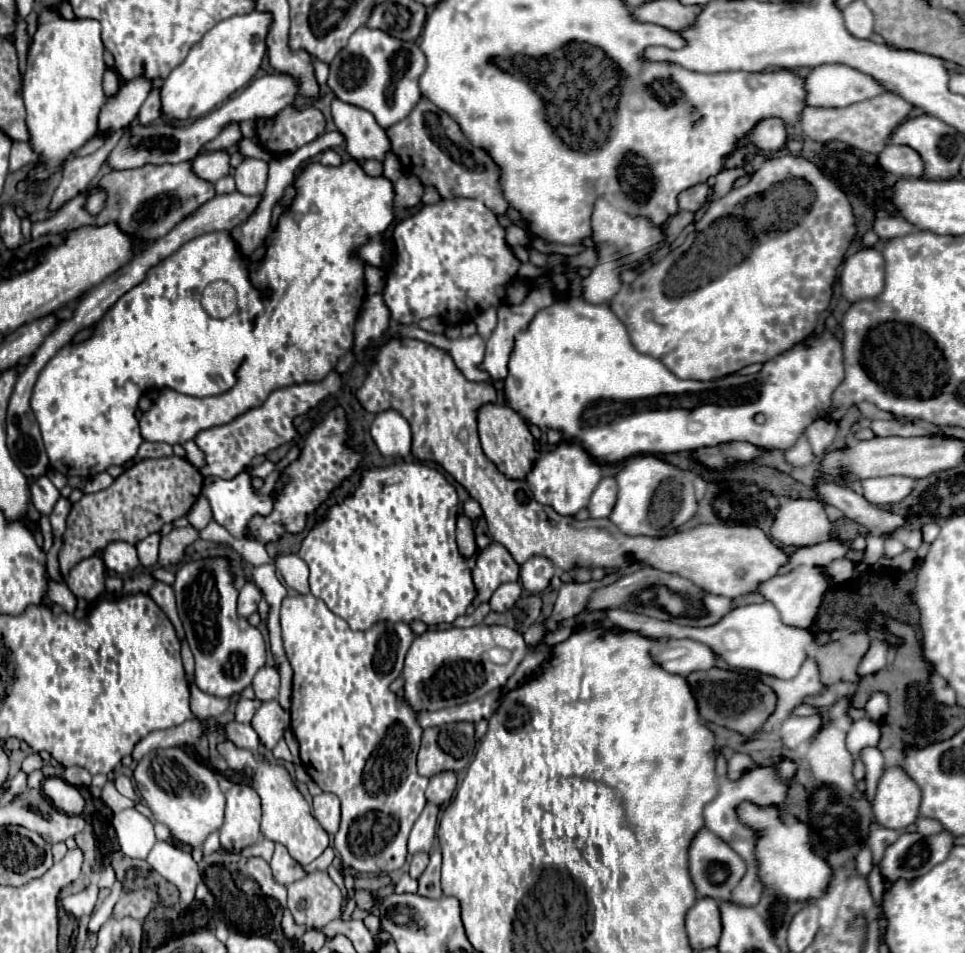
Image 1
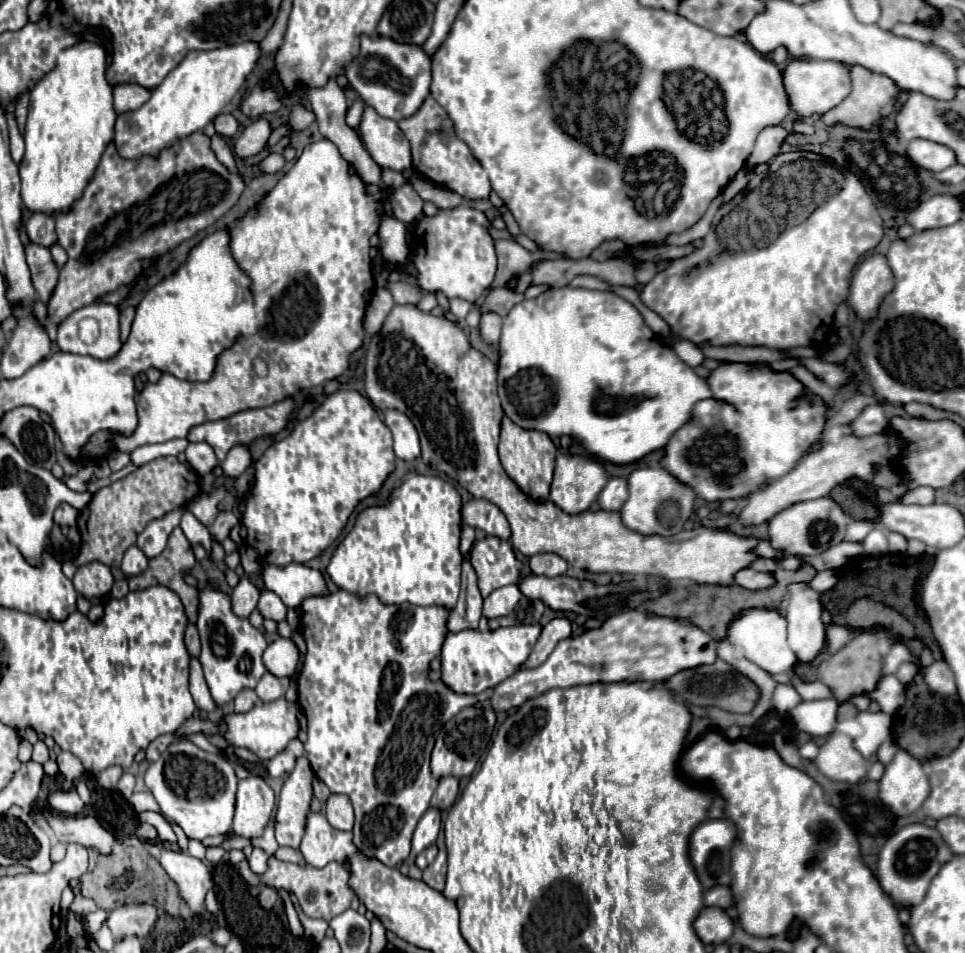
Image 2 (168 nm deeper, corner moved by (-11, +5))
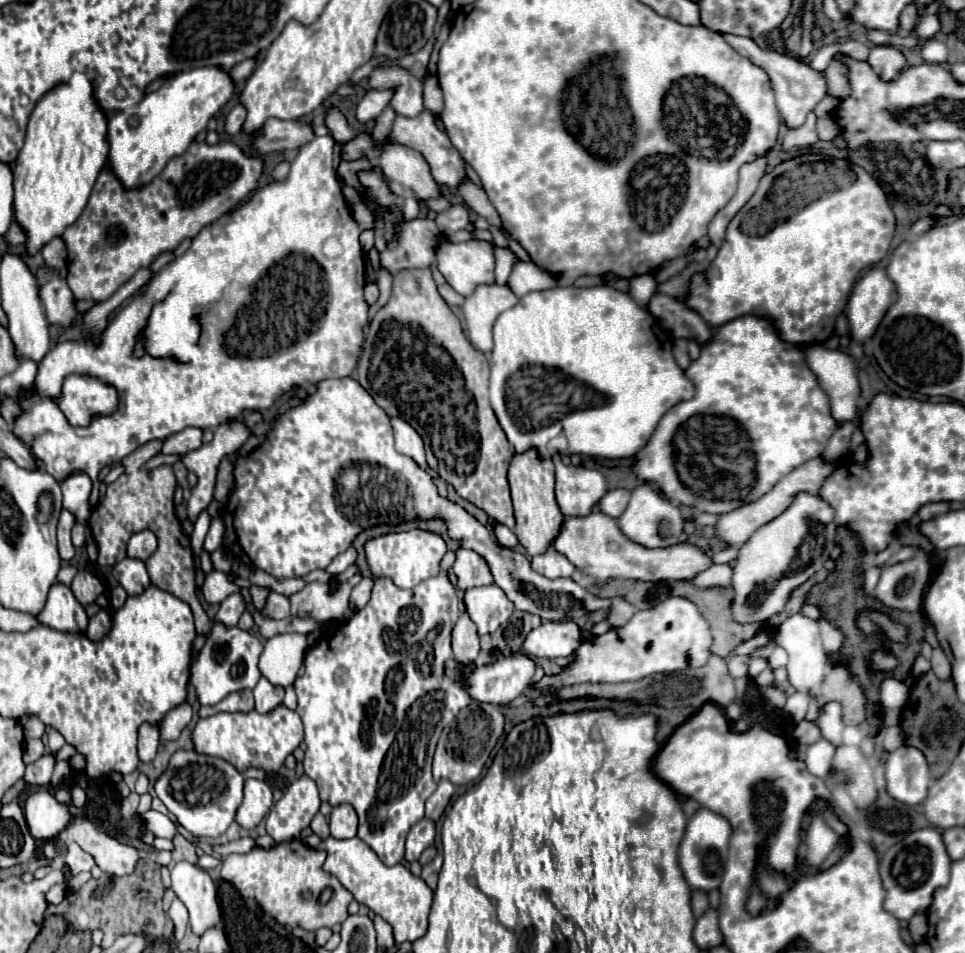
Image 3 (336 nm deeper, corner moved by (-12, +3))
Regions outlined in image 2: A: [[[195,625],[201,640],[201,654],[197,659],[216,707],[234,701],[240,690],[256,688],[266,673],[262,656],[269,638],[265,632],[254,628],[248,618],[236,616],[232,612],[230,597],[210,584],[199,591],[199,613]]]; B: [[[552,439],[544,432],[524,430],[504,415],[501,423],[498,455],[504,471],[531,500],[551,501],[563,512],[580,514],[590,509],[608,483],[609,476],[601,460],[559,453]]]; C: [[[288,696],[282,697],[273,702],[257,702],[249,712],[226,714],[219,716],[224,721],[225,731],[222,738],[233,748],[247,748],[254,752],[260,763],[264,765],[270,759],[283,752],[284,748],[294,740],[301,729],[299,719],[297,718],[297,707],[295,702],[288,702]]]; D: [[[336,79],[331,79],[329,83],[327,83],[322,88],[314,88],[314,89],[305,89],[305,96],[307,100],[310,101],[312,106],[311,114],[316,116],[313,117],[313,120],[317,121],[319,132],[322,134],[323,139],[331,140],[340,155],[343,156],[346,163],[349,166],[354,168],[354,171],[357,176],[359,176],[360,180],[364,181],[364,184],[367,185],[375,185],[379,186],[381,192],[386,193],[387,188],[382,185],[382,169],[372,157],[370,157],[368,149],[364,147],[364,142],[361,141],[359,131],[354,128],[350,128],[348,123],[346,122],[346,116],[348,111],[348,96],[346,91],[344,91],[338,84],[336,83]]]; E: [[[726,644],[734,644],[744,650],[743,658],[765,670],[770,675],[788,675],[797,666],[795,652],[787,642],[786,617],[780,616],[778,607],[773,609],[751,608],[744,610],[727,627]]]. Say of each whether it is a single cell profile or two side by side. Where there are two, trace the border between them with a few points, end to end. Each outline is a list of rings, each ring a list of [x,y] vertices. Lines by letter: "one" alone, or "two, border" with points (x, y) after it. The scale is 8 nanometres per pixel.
A: one
B: two, border (558, 454), (554, 459), (554, 469), (548, 494), (549, 500)
C: one
D: one
E: one

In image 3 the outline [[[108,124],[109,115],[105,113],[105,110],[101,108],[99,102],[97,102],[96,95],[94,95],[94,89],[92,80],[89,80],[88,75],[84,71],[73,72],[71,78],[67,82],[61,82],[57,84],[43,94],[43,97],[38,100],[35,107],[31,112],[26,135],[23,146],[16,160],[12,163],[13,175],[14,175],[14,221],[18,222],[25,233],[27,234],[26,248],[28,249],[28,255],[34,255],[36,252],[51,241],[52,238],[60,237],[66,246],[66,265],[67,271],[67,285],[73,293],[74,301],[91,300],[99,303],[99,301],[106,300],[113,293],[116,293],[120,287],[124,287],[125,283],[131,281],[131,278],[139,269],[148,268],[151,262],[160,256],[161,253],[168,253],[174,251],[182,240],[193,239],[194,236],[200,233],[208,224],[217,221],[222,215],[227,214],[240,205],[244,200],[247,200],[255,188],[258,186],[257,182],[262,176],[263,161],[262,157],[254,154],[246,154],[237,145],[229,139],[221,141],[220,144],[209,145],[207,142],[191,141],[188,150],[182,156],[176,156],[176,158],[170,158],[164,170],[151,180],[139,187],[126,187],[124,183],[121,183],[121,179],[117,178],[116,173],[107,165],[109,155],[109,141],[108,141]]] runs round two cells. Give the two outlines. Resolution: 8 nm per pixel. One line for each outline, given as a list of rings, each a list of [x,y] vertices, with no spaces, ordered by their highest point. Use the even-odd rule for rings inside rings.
[[[84,71],[73,72],[69,81],[61,82],[45,92],[33,107],[23,146],[11,164],[14,175],[14,221],[25,229],[28,255],[40,251],[52,238],[61,237],[63,231],[80,218],[93,191],[94,182],[102,167],[108,163],[108,124],[109,115],[97,102],[92,80]]]
[[[229,139],[220,144],[191,141],[182,156],[170,158],[164,170],[139,187],[126,187],[116,173],[105,165],[94,182],[87,206],[80,218],[63,231],[60,237],[66,246],[67,285],[74,301],[91,300],[99,303],[116,293],[139,269],[148,268],[161,253],[174,251],[182,240],[193,239],[208,224],[217,221],[247,200],[262,176],[262,157],[246,154]]]

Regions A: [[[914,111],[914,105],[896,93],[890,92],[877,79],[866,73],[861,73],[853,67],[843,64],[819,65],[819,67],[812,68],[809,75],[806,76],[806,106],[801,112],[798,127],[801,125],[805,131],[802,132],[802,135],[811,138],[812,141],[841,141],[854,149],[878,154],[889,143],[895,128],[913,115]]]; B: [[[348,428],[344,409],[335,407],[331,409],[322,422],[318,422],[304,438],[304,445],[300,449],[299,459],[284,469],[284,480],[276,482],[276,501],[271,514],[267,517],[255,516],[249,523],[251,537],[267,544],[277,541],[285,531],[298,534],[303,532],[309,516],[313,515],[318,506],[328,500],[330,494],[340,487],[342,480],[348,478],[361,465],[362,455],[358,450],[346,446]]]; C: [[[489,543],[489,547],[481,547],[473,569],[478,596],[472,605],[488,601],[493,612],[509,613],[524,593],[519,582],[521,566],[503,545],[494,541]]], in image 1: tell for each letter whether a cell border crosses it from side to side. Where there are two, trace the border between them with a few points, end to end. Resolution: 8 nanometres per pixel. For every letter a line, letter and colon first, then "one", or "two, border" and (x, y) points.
A: two, border (890, 92), (877, 93), (874, 96), (846, 106), (806, 106)
B: one
C: two, border (518, 581), (503, 582), (490, 595), (488, 601)

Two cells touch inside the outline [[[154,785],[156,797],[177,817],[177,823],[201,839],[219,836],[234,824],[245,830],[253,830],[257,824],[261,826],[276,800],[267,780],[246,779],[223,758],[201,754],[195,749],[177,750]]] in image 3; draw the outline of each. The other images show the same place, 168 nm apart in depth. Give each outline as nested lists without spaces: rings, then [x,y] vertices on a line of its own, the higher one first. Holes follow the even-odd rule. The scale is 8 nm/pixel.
[[[177,750],[167,769],[155,782],[156,797],[177,817],[187,832],[201,839],[219,836],[234,826],[235,815],[244,797],[245,777],[223,758],[190,750]]]
[[[245,779],[244,797],[235,815],[235,826],[239,824],[245,830],[253,830],[257,824],[261,826],[276,800],[271,793],[275,794],[267,780]]]

